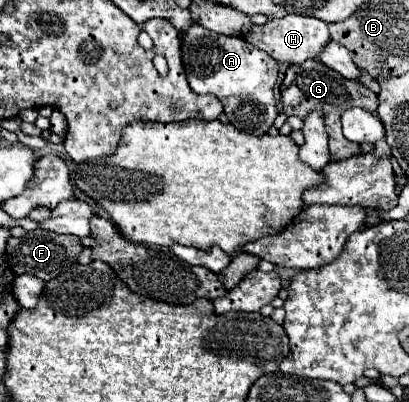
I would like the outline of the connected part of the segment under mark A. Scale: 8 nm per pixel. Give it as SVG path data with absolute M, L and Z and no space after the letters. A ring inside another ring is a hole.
M195 23L183 33L183 65L191 89L195 93L217 95L229 123L239 131L261 137L273 127L279 115L273 93L279 67L265 51L247 43L243 37L219 35Z

